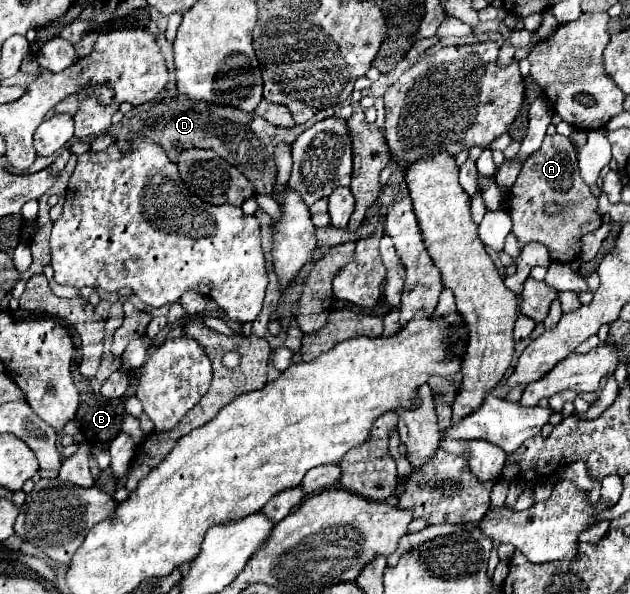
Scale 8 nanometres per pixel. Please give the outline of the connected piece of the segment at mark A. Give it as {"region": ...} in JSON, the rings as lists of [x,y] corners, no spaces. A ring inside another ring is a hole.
{"region":[[[546,135],[538,153],[530,155],[522,165],[522,171],[508,191],[508,213],[512,215],[512,233],[518,237],[520,249],[528,243],[542,243],[550,251],[550,259],[558,263],[572,263],[580,257],[580,241],[584,235],[594,233],[602,225],[602,215],[598,213],[598,201],[590,193],[590,187],[580,177],[576,147],[568,137]],[[548,203],[568,205],[558,215],[546,215],[544,207]]]}

